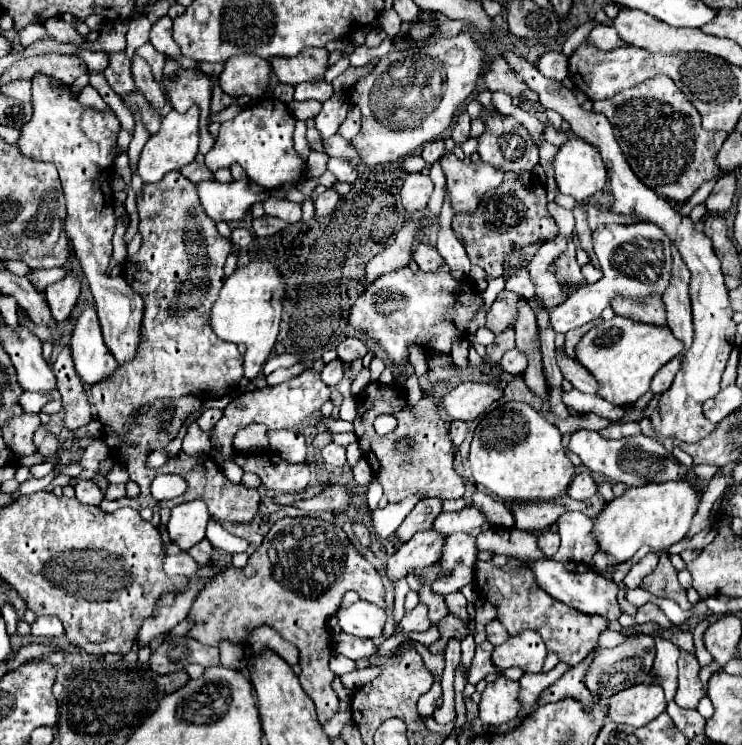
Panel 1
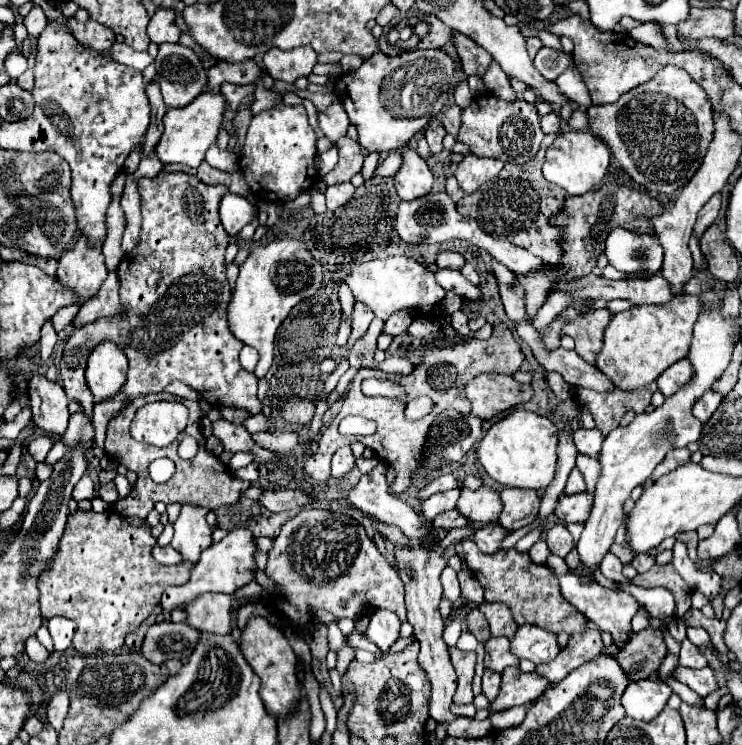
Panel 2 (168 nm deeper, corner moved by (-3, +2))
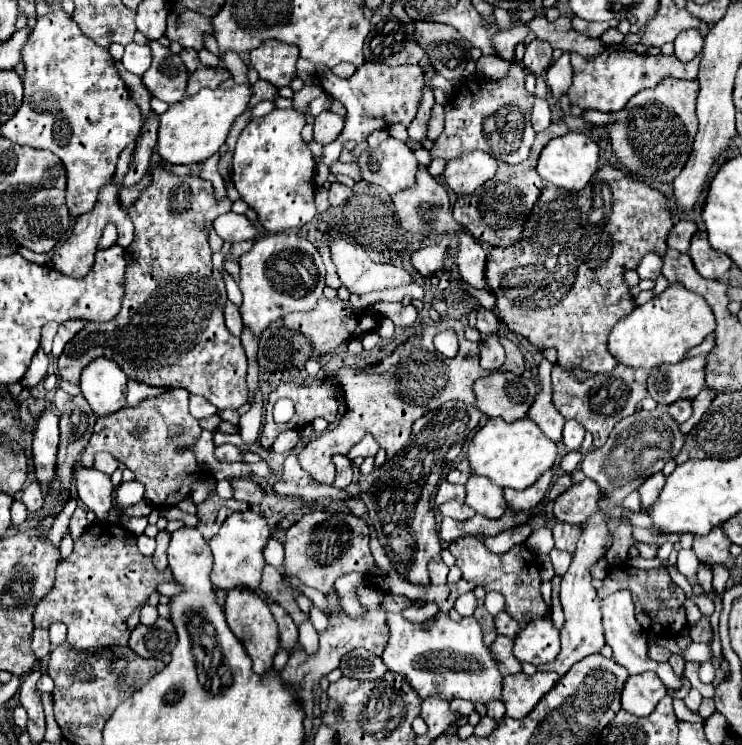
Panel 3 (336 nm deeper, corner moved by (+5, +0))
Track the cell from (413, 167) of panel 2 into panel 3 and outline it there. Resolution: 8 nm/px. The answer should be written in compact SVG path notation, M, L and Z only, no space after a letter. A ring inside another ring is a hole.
M386 138L376 148L366 146L356 162L360 166L362 180L382 186L388 194L414 184L418 162L414 152L400 140Z

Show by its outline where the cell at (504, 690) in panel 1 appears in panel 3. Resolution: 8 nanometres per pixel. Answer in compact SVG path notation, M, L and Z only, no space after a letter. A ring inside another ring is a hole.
M524 672L510 674L504 678L504 702L506 716L524 718L534 706L558 684L560 674L556 672L536 672L528 676Z

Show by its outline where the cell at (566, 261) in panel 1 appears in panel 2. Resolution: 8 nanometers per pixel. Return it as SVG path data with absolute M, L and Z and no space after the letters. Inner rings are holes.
M556 134L544 136L544 142L538 154L530 162L522 166L506 164L494 180L486 182L484 186L480 186L480 190L476 190L476 194L464 196L456 204L460 214L464 218L474 218L486 234L494 238L504 238L520 248L526 248L528 252L544 258L548 264L558 264L564 254L562 230L560 226L552 226L550 218L560 214L560 210L564 208L566 194L564 190L560 190L560 186L550 184L542 176L542 160L544 160L546 148L554 142L554 138Z

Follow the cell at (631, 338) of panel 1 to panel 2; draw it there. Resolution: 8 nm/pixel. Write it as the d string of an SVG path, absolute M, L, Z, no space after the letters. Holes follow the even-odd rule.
M686 294L686 298L672 298L664 306L632 306L626 312L614 314L604 330L604 346L596 356L596 368L624 392L644 388L668 366L686 358L698 312L698 298Z

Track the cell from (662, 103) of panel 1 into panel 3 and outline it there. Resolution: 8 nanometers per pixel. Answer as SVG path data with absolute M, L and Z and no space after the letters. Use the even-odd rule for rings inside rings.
M664 78L654 90L638 92L622 112L616 112L616 122L608 130L622 168L636 174L648 186L672 182L686 164L696 136L696 96L696 80Z

